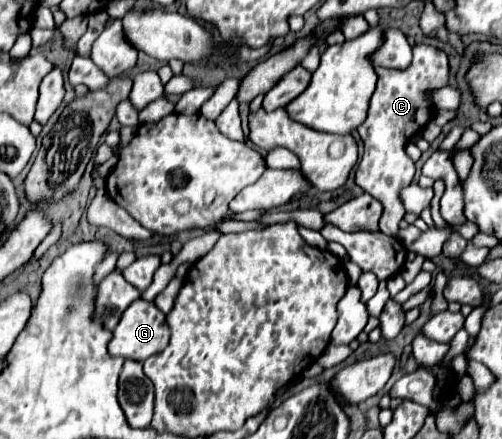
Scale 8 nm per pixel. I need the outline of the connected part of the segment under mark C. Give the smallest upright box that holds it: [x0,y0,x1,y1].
[355,45,449,237]

